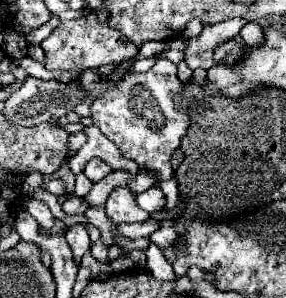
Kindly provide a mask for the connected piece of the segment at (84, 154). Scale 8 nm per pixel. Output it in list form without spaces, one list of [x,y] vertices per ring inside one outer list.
[[[85,127],[87,133],[87,143],[83,145],[75,157],[68,161],[74,175],[79,175],[83,171],[83,165],[94,157],[105,159],[105,163],[111,165],[113,171],[129,171],[131,175],[139,175],[139,165],[119,153],[119,147],[107,141],[107,137],[97,129],[97,127]]]

